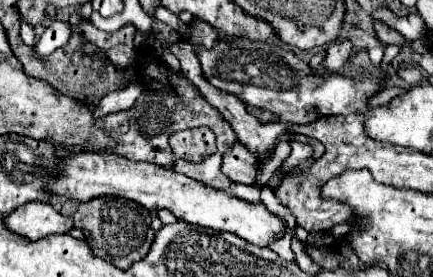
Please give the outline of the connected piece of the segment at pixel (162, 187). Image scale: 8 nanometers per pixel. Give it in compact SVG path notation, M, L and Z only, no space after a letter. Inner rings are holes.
M80 151L76 155L70 155L64 173L60 173L56 181L48 185L48 189L52 189L52 193L56 195L66 195L76 201L90 201L102 195L114 195L136 201L150 211L170 209L176 215L176 219L182 219L192 225L240 235L242 239L258 247L268 247L268 243L274 243L278 235L284 235L288 229L286 221L274 215L272 211L268 211L264 203L250 203L240 197L234 197L232 193L212 189L178 171L170 171L154 163L130 161L114 153Z

